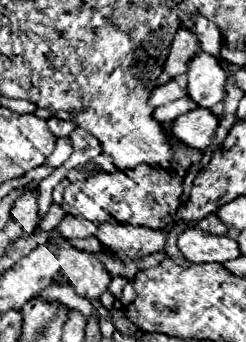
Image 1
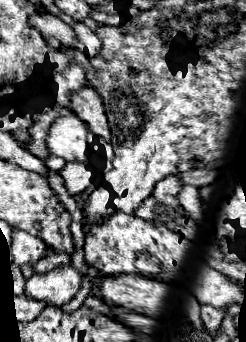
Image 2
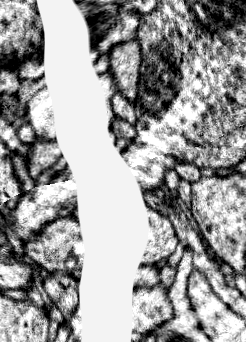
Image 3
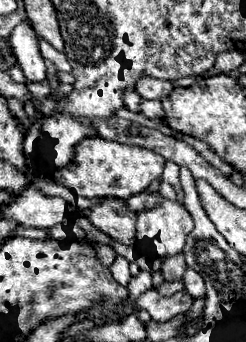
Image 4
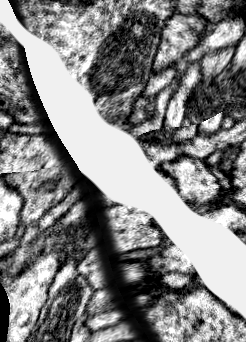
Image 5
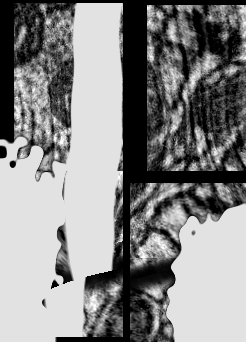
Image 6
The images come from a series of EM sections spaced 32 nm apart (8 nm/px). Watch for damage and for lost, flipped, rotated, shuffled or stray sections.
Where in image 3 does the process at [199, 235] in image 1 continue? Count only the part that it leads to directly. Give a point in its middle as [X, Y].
[6, 273]

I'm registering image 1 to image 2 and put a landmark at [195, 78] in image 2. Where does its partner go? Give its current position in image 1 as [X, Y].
[92, 21]

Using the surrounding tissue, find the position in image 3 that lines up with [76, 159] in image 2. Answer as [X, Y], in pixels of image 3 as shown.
[44, 132]

